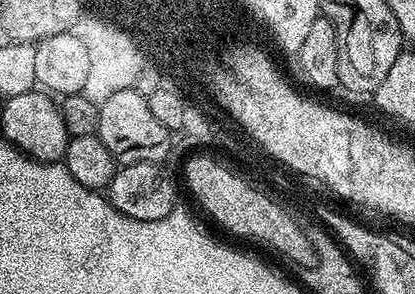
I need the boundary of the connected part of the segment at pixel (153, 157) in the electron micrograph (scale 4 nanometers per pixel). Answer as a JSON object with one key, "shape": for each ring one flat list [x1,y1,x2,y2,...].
{"shape":[[133,87,121,89,98,107,97,114,98,124,95,134,103,142,103,146,107,146,107,150,118,165,139,162,155,164,164,161,164,156,169,152,171,133,163,126,159,126,157,119,151,115,151,106,143,94,137,93]]}

